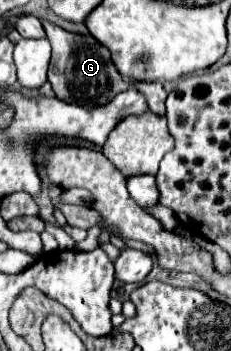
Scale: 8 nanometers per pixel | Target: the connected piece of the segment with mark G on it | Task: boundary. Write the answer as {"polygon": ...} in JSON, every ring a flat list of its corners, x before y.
{"polygon":[[42,21,44,31,48,33,48,41,52,43,52,61,48,69,48,81,58,99,66,103,76,103,82,107,96,107,106,105,118,93,126,91,130,83,120,77,116,65,112,65,112,55,104,45,100,45,90,33,78,35,70,33,50,21]]}

